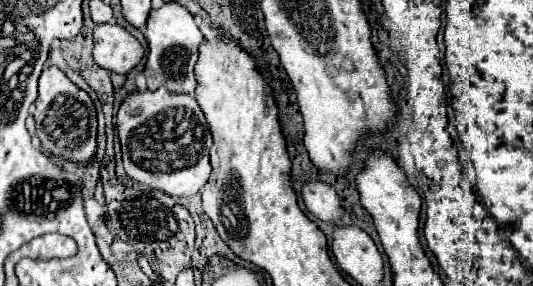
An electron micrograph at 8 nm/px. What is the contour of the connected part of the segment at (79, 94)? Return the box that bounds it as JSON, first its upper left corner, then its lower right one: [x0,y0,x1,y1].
[35,66,97,162]

